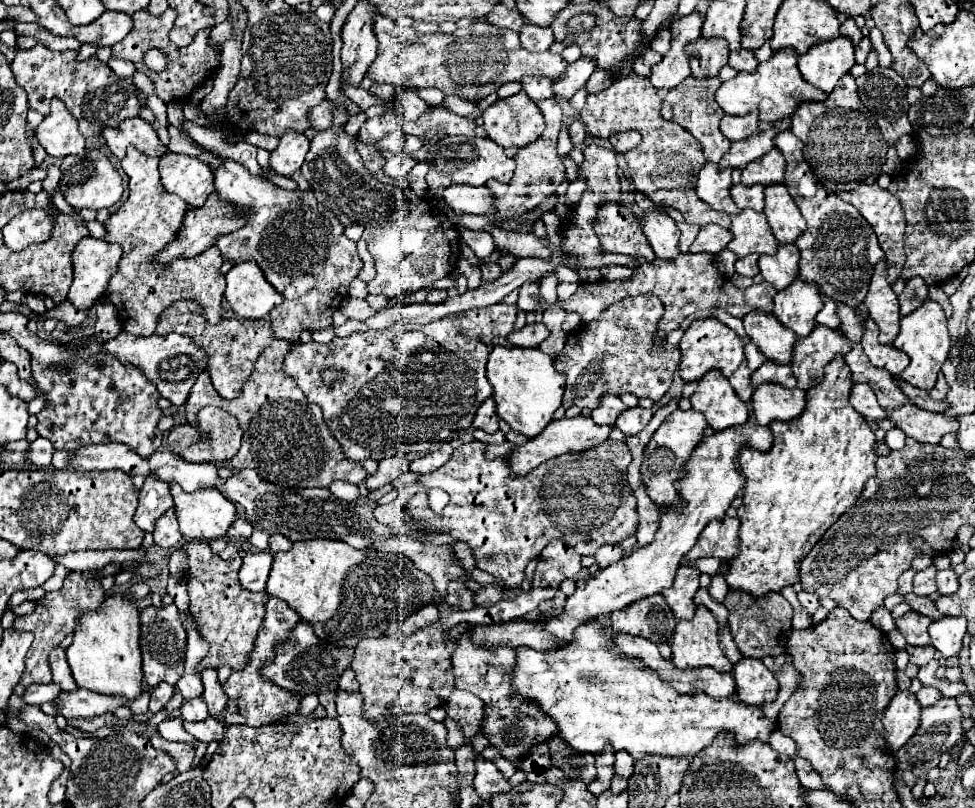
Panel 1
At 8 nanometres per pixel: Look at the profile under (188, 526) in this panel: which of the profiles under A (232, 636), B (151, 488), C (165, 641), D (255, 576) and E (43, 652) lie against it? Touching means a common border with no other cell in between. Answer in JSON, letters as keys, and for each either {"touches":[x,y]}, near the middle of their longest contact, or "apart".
{"A":{"touches":[198,539]},"B":{"touches":[171,495]},"C":"apart","D":"apart","E":"apart"}

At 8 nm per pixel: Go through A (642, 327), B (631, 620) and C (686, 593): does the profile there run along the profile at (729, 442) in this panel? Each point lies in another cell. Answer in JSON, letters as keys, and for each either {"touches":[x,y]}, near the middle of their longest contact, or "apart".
{"A":"apart","B":{"touches":[634,602]},"C":{"touches":[673,579]}}

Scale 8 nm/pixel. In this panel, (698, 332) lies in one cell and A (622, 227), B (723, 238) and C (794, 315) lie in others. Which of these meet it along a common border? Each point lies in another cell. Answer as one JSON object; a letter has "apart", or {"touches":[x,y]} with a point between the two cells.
{"A":"apart","B":"apart","C":"apart"}

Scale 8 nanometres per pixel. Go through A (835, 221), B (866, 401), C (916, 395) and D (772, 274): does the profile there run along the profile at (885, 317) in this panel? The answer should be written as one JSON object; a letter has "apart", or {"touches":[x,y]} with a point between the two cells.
{"A":{"touches":[871,279]},"B":"apart","C":"apart","D":"apart"}

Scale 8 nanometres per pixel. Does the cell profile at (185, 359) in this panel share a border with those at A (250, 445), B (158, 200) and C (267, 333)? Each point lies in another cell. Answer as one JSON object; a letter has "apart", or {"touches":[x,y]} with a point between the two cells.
{"A":{"touches":[192,387]},"B":{"touches":[137,334]},"C":{"touches":[192,340]}}

